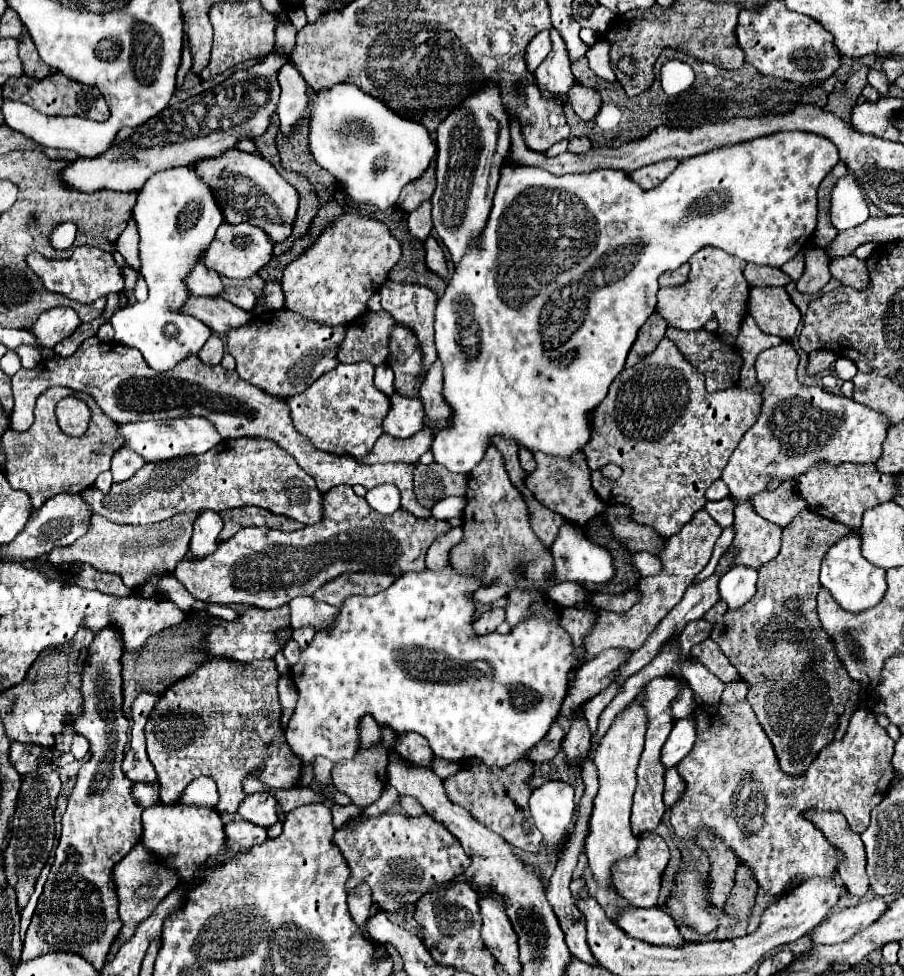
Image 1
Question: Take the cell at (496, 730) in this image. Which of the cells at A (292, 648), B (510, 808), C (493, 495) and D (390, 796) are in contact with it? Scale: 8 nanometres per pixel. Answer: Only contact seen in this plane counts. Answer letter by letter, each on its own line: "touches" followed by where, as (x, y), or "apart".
A: touches (298, 660)
B: touches (503, 767)
C: touches (449, 553)
D: apart

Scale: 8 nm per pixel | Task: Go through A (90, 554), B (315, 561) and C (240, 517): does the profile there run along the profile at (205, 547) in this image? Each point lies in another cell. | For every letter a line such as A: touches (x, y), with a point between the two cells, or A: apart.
A: touches (191, 534)
B: touches (206, 556)
C: touches (222, 526)

